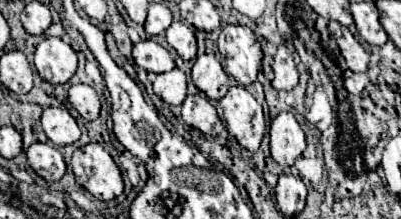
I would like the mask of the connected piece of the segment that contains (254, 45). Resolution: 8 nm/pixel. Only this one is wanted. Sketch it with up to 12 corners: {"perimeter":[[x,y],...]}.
{"perimeter":[[225,25],[219,53],[241,85],[261,71],[261,45],[243,25]]}

